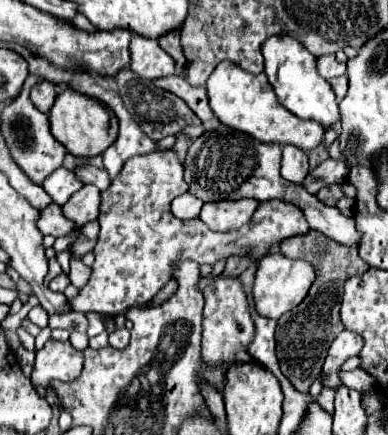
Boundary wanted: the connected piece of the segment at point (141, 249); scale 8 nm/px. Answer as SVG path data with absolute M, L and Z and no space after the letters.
M173 149L137 155L123 165L109 189L101 193L101 231L93 249L95 263L91 267L87 285L77 297L67 301L71 311L121 315L133 305L151 303L159 289L163 289L171 279L171 269L177 261L191 259L199 265L215 265L223 257L245 253L253 259L261 259L267 255L271 245L309 231L301 209L285 201L261 203L249 225L229 233L209 231L201 219L175 219L169 211L169 205L177 195L187 191L183 173L185 167Z

